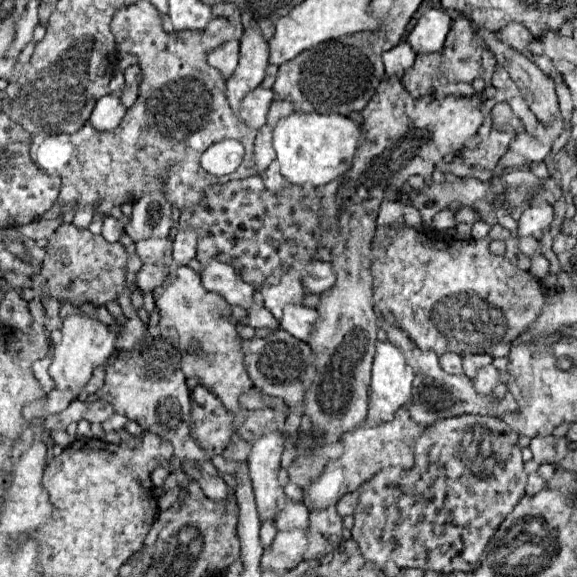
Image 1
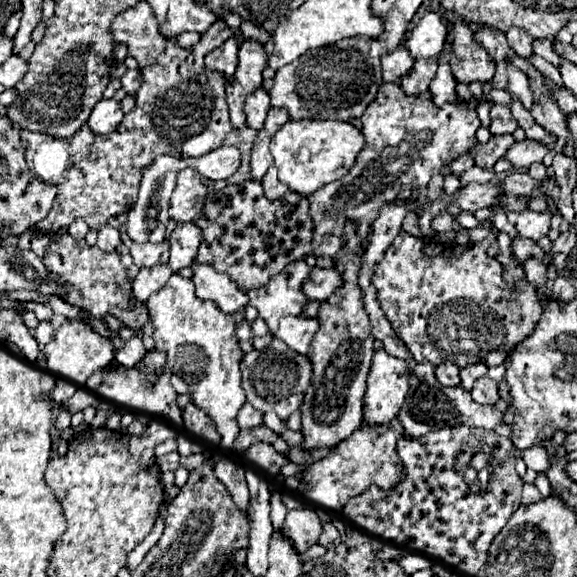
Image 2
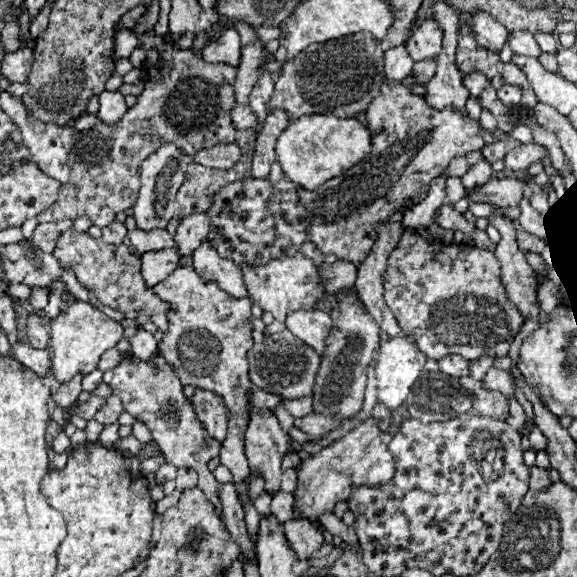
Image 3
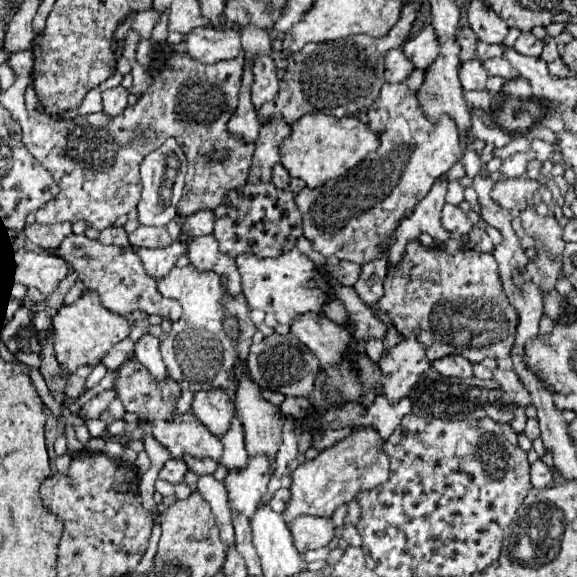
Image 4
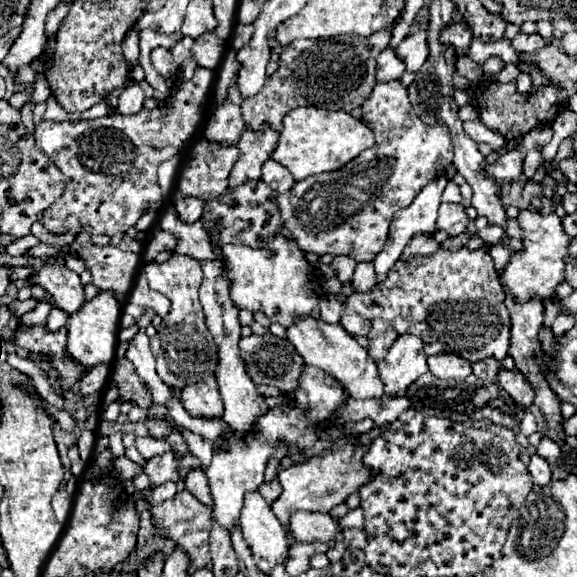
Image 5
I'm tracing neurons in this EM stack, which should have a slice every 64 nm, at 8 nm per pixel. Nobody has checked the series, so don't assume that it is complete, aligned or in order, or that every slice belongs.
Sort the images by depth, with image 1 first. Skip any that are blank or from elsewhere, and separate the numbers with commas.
1, 2, 3, 4, 5

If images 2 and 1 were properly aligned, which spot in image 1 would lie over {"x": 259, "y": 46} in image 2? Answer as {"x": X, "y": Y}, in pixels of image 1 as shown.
{"x": 261, "y": 42}

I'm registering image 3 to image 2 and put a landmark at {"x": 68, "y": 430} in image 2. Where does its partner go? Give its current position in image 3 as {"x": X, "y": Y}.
{"x": 63, "y": 439}

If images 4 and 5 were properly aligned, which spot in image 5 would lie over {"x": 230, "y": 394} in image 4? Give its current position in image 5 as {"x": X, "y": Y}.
{"x": 218, "y": 389}

